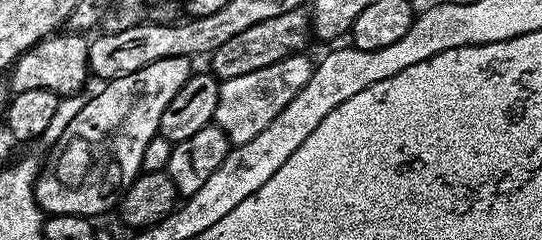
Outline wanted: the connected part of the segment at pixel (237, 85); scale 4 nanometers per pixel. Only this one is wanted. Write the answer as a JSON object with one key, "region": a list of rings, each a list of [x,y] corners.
{"region":[[[295,53],[289,59],[281,59],[281,63],[269,63],[269,67],[261,67],[261,71],[249,71],[249,75],[237,75],[228,81],[220,81],[217,95],[217,111],[214,124],[231,140],[232,146],[249,143],[249,139],[261,135],[289,103],[309,83],[313,61],[303,53]]]}

